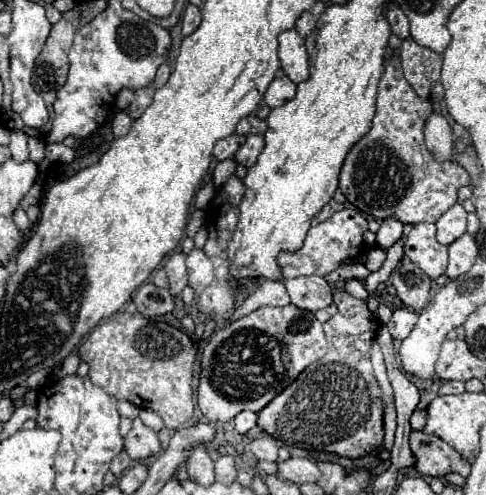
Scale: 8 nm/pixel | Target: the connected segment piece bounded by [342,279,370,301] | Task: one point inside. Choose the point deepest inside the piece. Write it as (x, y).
(355, 288)

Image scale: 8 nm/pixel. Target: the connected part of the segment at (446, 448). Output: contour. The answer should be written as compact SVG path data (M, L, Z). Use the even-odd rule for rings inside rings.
M412 431L410 451L416 457L414 469L426 477L444 477L450 471L460 473L464 479L470 475L470 463L436 435Z

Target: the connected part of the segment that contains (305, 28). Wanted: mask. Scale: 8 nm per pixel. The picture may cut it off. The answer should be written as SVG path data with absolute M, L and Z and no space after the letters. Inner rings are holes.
M322 1L315 3L310 11L304 11L304 13L298 17L298 21L296 21L296 31L298 31L302 37L310 35L312 29L316 27L316 21L318 21L320 15L322 15L322 11L325 11L325 5Z

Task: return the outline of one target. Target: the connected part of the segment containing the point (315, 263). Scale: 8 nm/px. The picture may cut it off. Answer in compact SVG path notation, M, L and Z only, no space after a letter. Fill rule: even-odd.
M344 207L342 211L334 213L324 223L318 223L316 227L310 227L304 245L298 251L280 251L278 255L278 267L282 271L284 279L300 277L300 275L326 275L340 267L342 261L354 259L362 253L363 232L368 230L367 220L360 215L358 209Z

